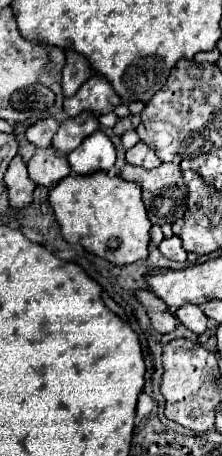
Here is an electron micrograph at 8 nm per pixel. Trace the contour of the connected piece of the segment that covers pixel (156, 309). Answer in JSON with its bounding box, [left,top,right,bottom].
[134,290,178,334]

